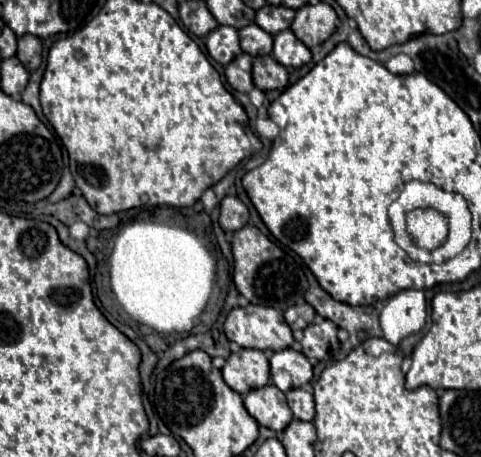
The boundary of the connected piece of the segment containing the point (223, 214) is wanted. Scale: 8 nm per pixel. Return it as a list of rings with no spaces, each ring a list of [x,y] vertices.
[[[226,196],[220,202],[220,226],[222,230],[240,230],[242,226],[248,224],[248,208],[236,198],[236,196]]]

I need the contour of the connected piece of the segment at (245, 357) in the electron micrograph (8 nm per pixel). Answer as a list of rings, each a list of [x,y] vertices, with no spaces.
[[[242,348],[240,352],[226,358],[222,376],[232,390],[236,390],[238,394],[248,394],[250,390],[262,388],[270,382],[268,358],[260,350]]]

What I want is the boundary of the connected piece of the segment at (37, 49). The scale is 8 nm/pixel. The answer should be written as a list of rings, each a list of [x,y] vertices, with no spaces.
[[[32,34],[18,38],[16,56],[24,64],[24,68],[28,68],[28,72],[34,72],[42,62],[42,42],[40,42],[40,38],[36,38]]]

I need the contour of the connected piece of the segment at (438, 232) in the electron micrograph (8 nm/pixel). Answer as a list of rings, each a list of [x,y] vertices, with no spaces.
[[[419,208],[406,217],[410,240],[425,250],[434,250],[444,243],[448,220],[436,208]]]

